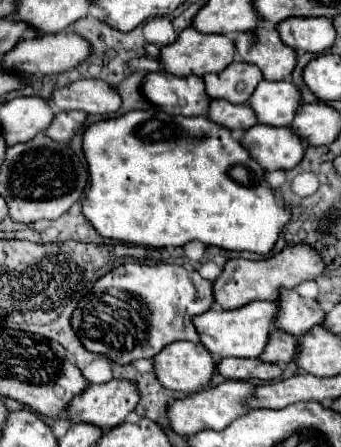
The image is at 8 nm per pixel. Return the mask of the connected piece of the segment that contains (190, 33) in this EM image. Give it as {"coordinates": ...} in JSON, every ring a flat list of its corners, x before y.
{"coordinates":[[187,27,179,33,175,43,161,47,161,53,157,59,163,65,163,71,167,71,175,77,187,77,187,75,201,77,205,73,223,71,235,59,235,45,225,35,205,35,193,27]]}

